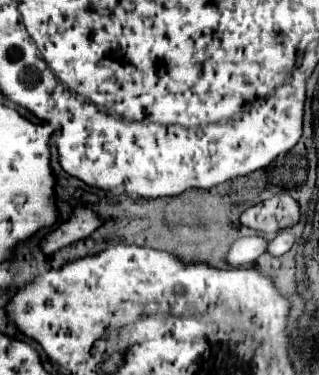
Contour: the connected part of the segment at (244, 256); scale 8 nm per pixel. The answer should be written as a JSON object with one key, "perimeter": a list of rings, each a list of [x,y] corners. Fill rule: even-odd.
{"perimeter":[[[260,234],[240,238],[232,244],[230,252],[226,254],[226,262],[228,262],[228,266],[252,264],[258,256],[262,256],[268,250],[268,244],[270,244],[270,240]]]}

